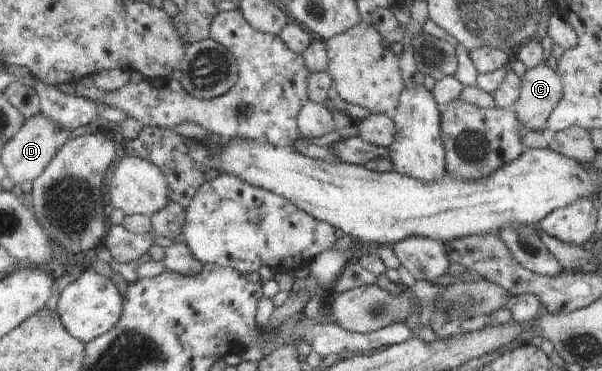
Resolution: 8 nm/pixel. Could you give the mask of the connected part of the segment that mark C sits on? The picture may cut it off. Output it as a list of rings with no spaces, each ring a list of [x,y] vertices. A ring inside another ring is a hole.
[[[543,63],[526,69],[520,78],[520,95],[511,111],[516,119],[534,132],[545,131],[549,113],[562,97],[562,82],[559,73]]]

